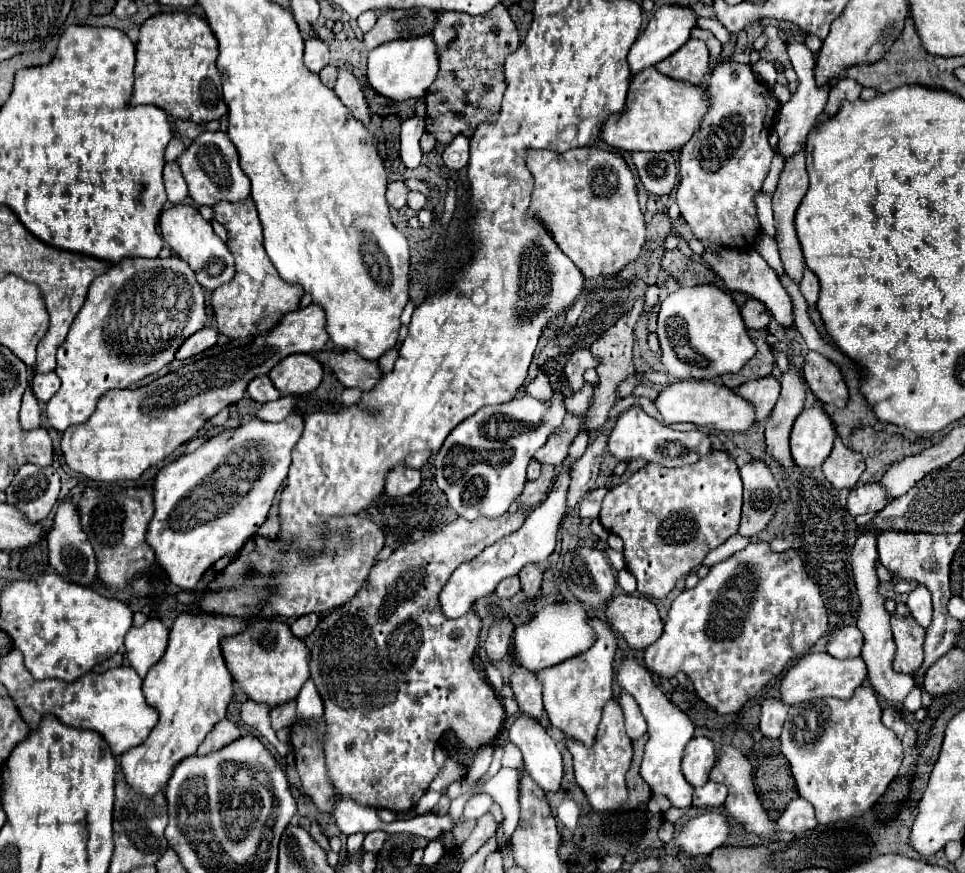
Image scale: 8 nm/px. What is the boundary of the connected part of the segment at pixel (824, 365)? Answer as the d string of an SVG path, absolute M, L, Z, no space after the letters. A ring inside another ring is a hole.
M810 350L806 354L802 372L806 386L812 390L818 402L832 404L836 408L844 408L848 404L848 388L834 362Z

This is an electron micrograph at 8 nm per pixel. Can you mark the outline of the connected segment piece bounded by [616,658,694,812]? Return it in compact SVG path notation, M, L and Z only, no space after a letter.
M626 658L617 667L616 677L620 682L620 686L634 696L634 700L638 702L640 712L642 712L646 724L648 724L648 742L646 742L644 760L642 760L642 768L640 768L640 774L642 774L644 782L650 786L652 794L666 796L672 802L674 808L678 808L682 812L690 810L694 788L686 782L686 778L680 770L680 762L682 762L682 754L684 754L686 744L694 736L694 724L690 722L690 718L676 704L672 704L660 692L660 688L654 684L650 672L644 666L640 666L636 660Z

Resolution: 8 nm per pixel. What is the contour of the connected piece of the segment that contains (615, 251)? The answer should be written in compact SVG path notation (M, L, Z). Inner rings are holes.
M572 148L564 154L550 150L532 150L532 178L536 190L530 212L534 212L552 232L560 250L582 270L584 278L600 278L620 272L628 262L636 260L646 242L646 222L638 204L636 178L626 160L616 152L602 148Z

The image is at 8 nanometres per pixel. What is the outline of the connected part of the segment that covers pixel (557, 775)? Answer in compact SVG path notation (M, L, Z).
M520 714L508 728L508 740L522 752L524 770L546 792L558 790L562 780L562 754L542 724Z

